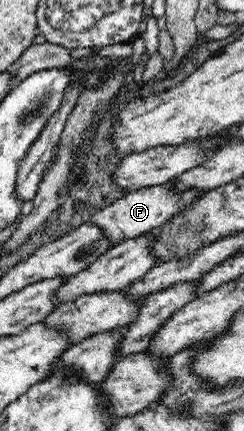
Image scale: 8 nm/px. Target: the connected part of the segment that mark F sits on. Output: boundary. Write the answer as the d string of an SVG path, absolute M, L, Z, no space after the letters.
M175 180L164 184L164 186L150 186L150 188L142 188L138 192L129 192L110 206L101 208L92 214L88 222L102 229L102 233L106 235L106 240L110 241L110 246L150 233L162 226L164 222L168 222L184 206L190 206L192 202L196 202L203 195L199 192L184 192L184 194L178 195L173 190L174 182Z

